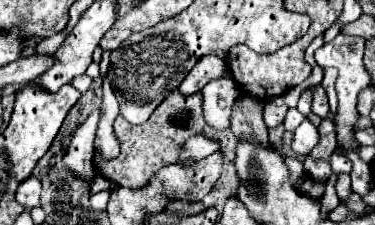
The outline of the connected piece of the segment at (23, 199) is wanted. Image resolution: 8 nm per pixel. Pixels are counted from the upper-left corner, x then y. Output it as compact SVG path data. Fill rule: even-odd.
M26 178L16 190L16 200L24 208L40 206L40 182L36 178Z

